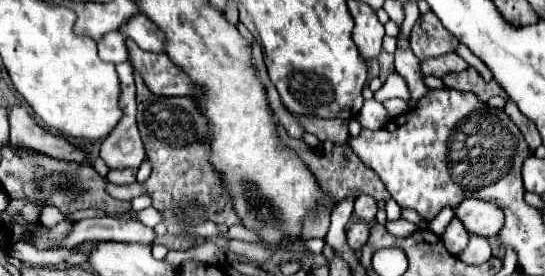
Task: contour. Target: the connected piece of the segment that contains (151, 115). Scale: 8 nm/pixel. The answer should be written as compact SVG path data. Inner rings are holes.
M135 71L135 85L137 85L137 125L145 145L145 155L153 165L151 177L145 185L133 183L130 185L107 184L107 193L121 201L131 201L147 191L153 199L153 207L159 211L179 207L177 203L191 203L197 201L205 209L207 221L223 223L227 227L237 225L237 213L229 203L227 191L223 187L219 171L209 163L211 155L211 133L207 117L201 113L199 105L193 97L159 97L147 89L139 73ZM199 157L201 157L201 171L199 171Z

